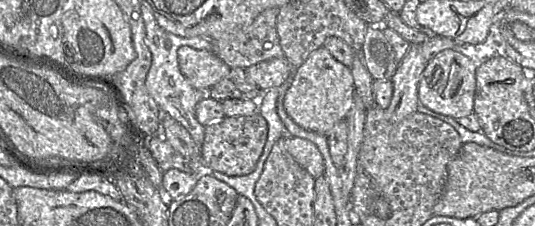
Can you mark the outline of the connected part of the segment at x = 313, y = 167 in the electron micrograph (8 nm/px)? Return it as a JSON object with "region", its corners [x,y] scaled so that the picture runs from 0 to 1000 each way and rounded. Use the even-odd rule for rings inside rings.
{"region":[[[555,602],[536,606],[535,659],[551,712],[589,792],[606,774],[604,690],[585,628]]]}

